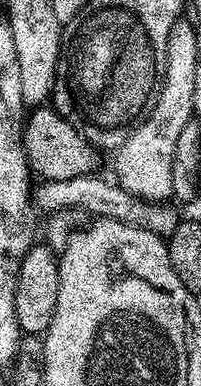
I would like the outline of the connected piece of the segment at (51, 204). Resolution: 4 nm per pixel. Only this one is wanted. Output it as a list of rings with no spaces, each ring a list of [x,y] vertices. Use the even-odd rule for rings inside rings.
[[[95,173],[84,177],[72,177],[72,181],[47,179],[39,182],[32,191],[35,208],[39,212],[49,213],[59,211],[65,207],[78,207],[91,216],[115,219],[136,227],[146,227],[152,233],[163,237],[168,237],[174,232],[180,221],[180,215],[177,215],[170,208],[171,204],[169,202],[147,203],[145,199],[138,199],[135,195],[129,195],[126,190],[118,186],[117,182],[111,181],[109,178],[107,178],[108,180],[101,179],[100,176],[101,174]]]

